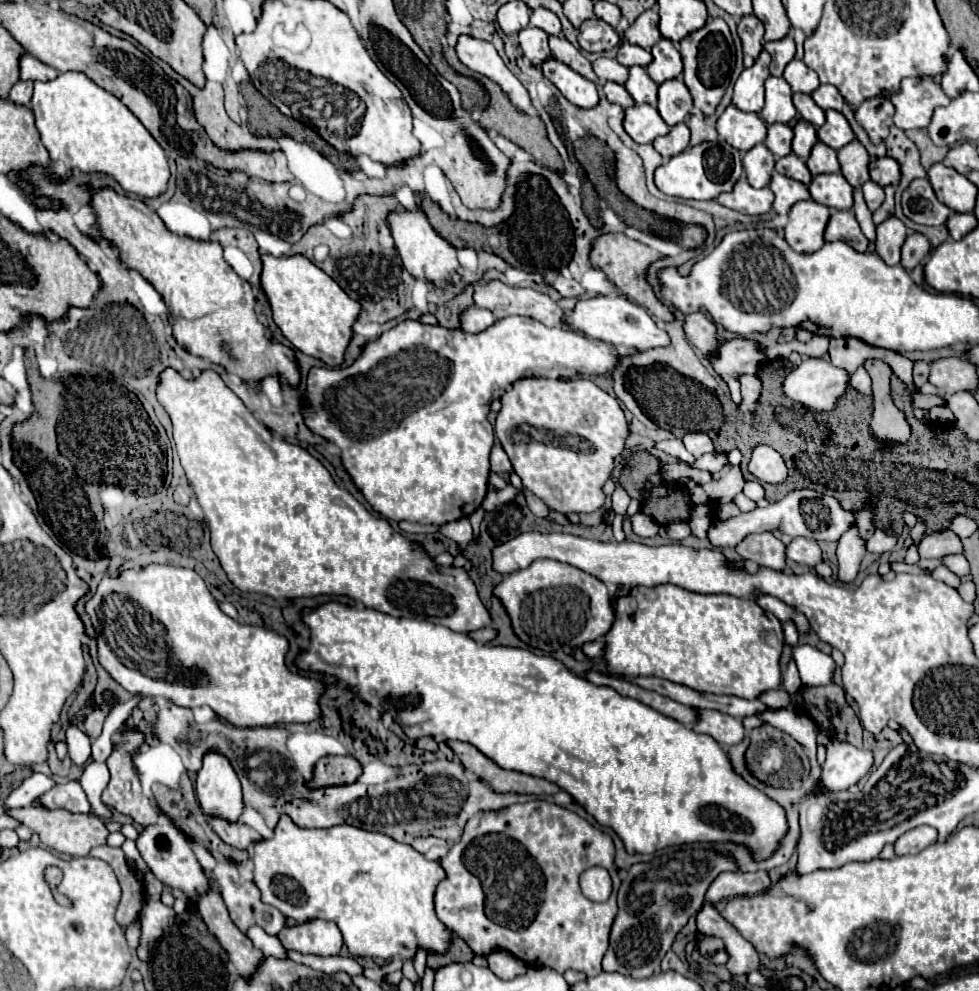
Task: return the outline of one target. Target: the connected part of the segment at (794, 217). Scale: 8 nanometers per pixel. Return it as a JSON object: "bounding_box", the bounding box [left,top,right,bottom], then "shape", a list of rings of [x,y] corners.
{"bounding_box":[784,200,830,254],"shape":[[[814,200],[796,202],[788,214],[788,224],[784,228],[786,242],[802,254],[812,254],[824,246],[824,226],[828,224],[830,208]]]}

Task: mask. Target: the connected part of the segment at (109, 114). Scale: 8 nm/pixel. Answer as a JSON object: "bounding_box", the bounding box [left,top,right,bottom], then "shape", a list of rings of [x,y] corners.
{"bounding_box":[32,72,170,198],"shape":[[[64,72],[58,74],[58,78],[52,82],[36,82],[32,96],[32,112],[36,116],[36,128],[42,136],[42,144],[50,152],[50,158],[56,162],[64,162],[68,170],[106,174],[114,178],[126,194],[136,194],[142,198],[158,198],[166,192],[170,180],[166,152],[142,126],[142,122],[114,94],[102,90],[84,74]]]}

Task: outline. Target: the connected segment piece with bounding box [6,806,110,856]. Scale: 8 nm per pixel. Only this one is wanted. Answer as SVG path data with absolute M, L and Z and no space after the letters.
M26 806L26 808L18 808L18 810L10 810L6 814L10 814L12 818L20 820L30 830L34 830L48 848L54 848L60 854L68 854L68 856L88 856L88 852L94 846L106 844L106 838L110 834L106 824L100 818L96 818L94 814L72 814L62 808L60 810L46 810L40 806L36 806L36 808Z

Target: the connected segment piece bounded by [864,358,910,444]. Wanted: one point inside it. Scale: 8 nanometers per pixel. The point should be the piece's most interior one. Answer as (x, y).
(889, 423)

